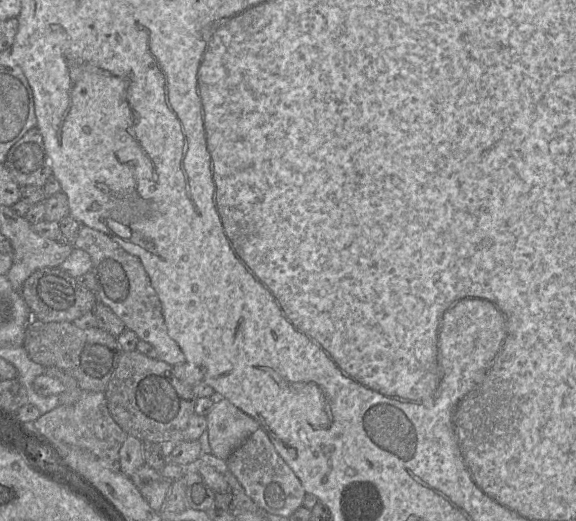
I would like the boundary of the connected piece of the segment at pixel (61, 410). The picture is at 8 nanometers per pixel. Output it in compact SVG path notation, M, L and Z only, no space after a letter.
M82 392L75 404L58 405L30 424L50 440L59 440L88 450L103 466L112 471L121 471L119 450L128 434L111 416L104 392Z

